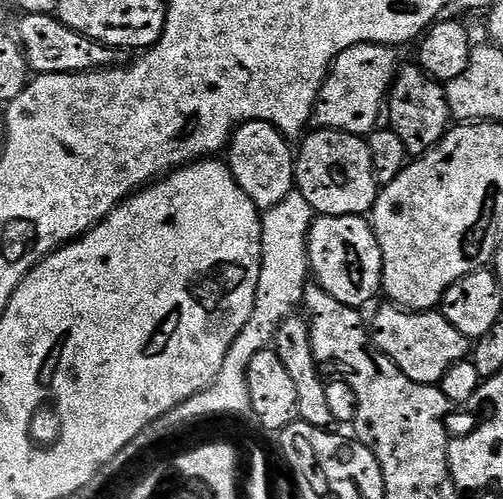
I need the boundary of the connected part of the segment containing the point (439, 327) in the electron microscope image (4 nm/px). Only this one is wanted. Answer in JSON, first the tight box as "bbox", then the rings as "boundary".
{"bbox":[369,302,471,385],"boundary":[[[389,302],[383,305],[383,308],[375,310],[374,317],[369,317],[370,341],[378,351],[392,358],[392,362],[400,366],[402,373],[412,378],[412,382],[441,385],[444,374],[448,374],[452,366],[471,355],[471,341],[464,334],[460,334],[460,330],[456,330],[452,322],[445,320],[441,311],[403,310]]]}

